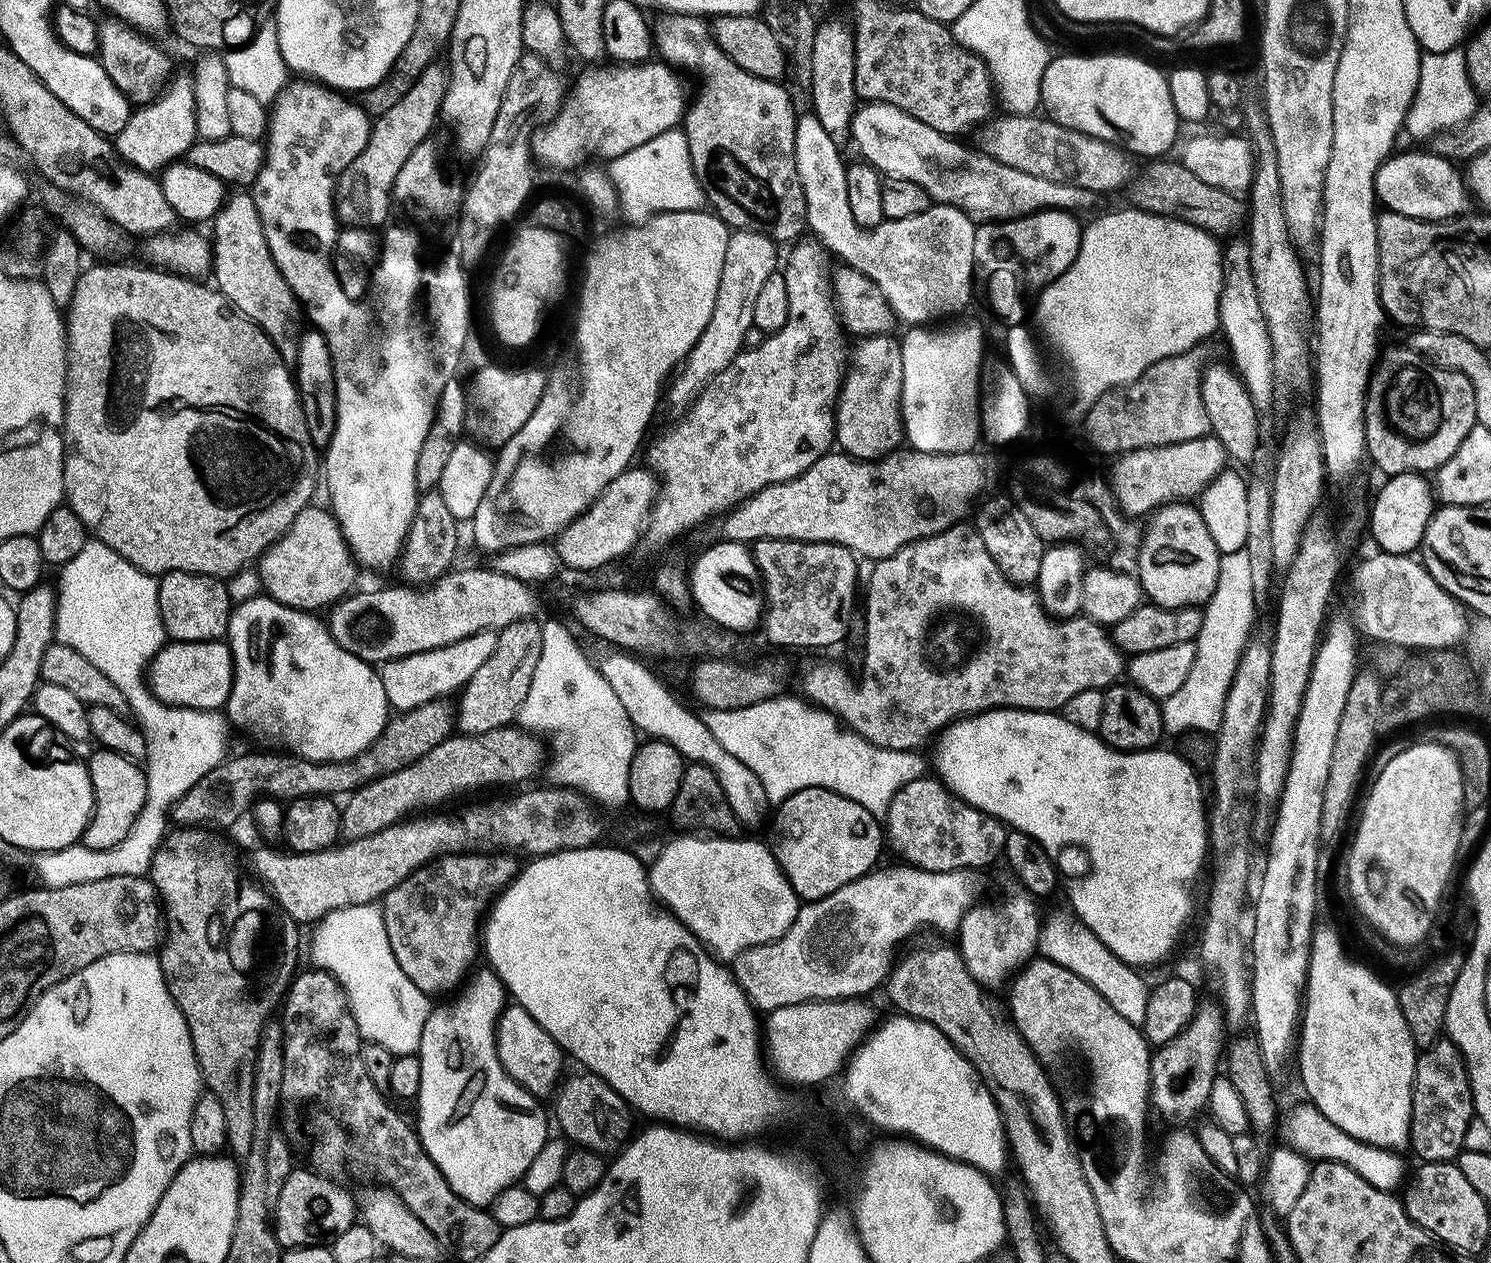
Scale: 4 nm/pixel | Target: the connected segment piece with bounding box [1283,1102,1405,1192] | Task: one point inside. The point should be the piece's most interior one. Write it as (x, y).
(1307, 1131)

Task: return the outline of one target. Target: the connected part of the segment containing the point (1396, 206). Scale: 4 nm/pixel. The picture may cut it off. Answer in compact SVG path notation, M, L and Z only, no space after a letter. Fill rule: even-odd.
M1432 150L1399 152L1389 156L1376 172L1376 199L1387 211L1415 220L1450 220L1467 209L1470 192L1465 177L1449 157L1437 156Z

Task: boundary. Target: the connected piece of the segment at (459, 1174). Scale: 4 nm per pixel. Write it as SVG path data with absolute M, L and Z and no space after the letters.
M484 966L481 972L479 970L473 971L467 977L462 991L456 998L457 1000L453 1004L440 1004L437 1008L435 1005L429 1011L426 1018L426 1026L422 1026L422 1038L420 1039L420 1051L418 1053L420 1065L422 1066L422 1086L418 1090L414 1101L414 1107L416 1107L414 1127L420 1136L420 1141L426 1150L426 1154L430 1154L434 1166L438 1166L438 1170L442 1170L446 1182L450 1182L452 1189L466 1202L477 1206L488 1206L491 1205L493 1200L498 1198L498 1194L502 1194L504 1190L513 1187L517 1182L523 1181L526 1174L526 1166L530 1166L530 1162L534 1162L534 1158L538 1155L538 1150L542 1150L544 1143L550 1139L550 1132L548 1132L548 1120L550 1124L550 1116L544 1113L544 1108L540 1105L543 1103L537 1097L531 1096L521 1084L514 1082L514 1078L510 1078L510 1074L506 1074L506 1070L498 1058L498 1050L496 1049L496 1024L500 1021L500 1014L503 1012L506 1003L506 989L500 977L488 966Z

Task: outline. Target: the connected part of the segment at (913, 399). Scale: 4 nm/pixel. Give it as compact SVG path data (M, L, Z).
M964 320L961 324L952 324L949 328L936 328L940 326L912 326L907 329L904 341L898 344L898 364L905 368L904 381L898 387L898 411L902 417L902 432L907 442L913 449L932 452L965 452L968 449L975 449L976 436L981 435L980 413L978 411L978 385L980 382L980 369L984 356L984 332L972 320Z

